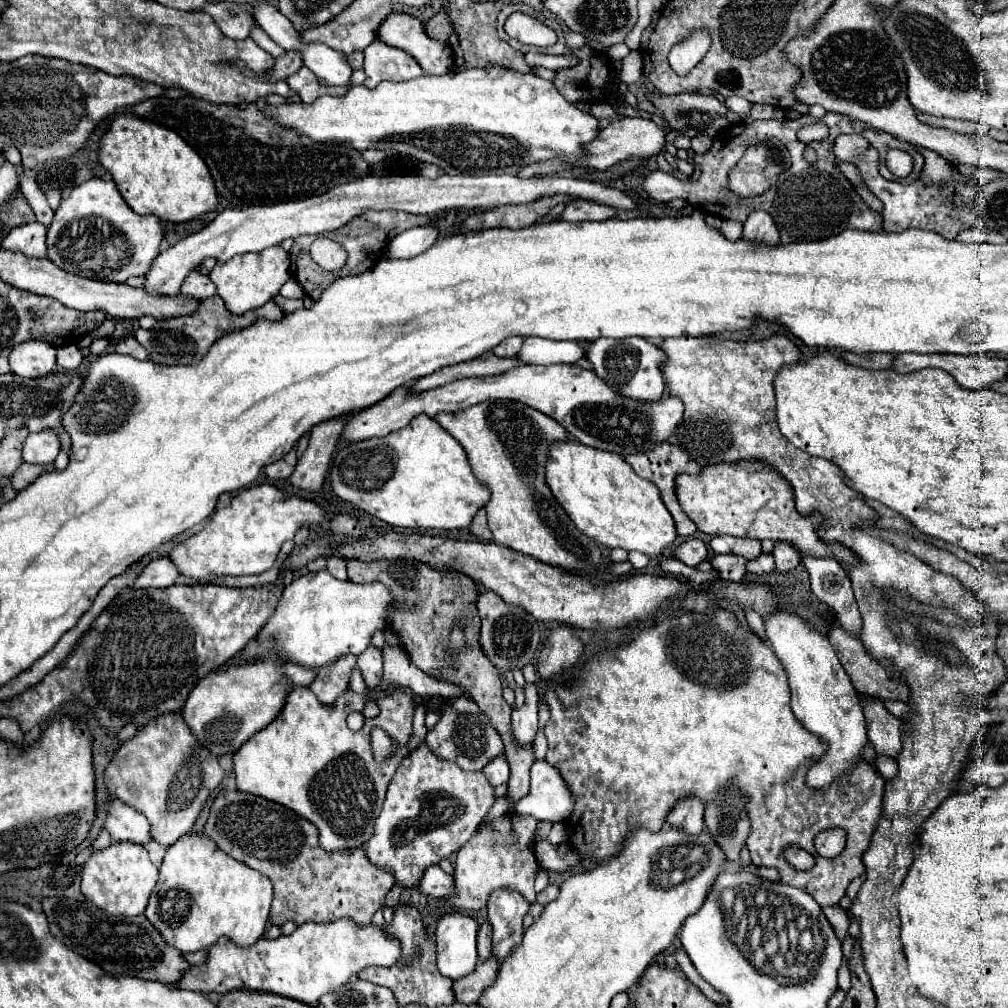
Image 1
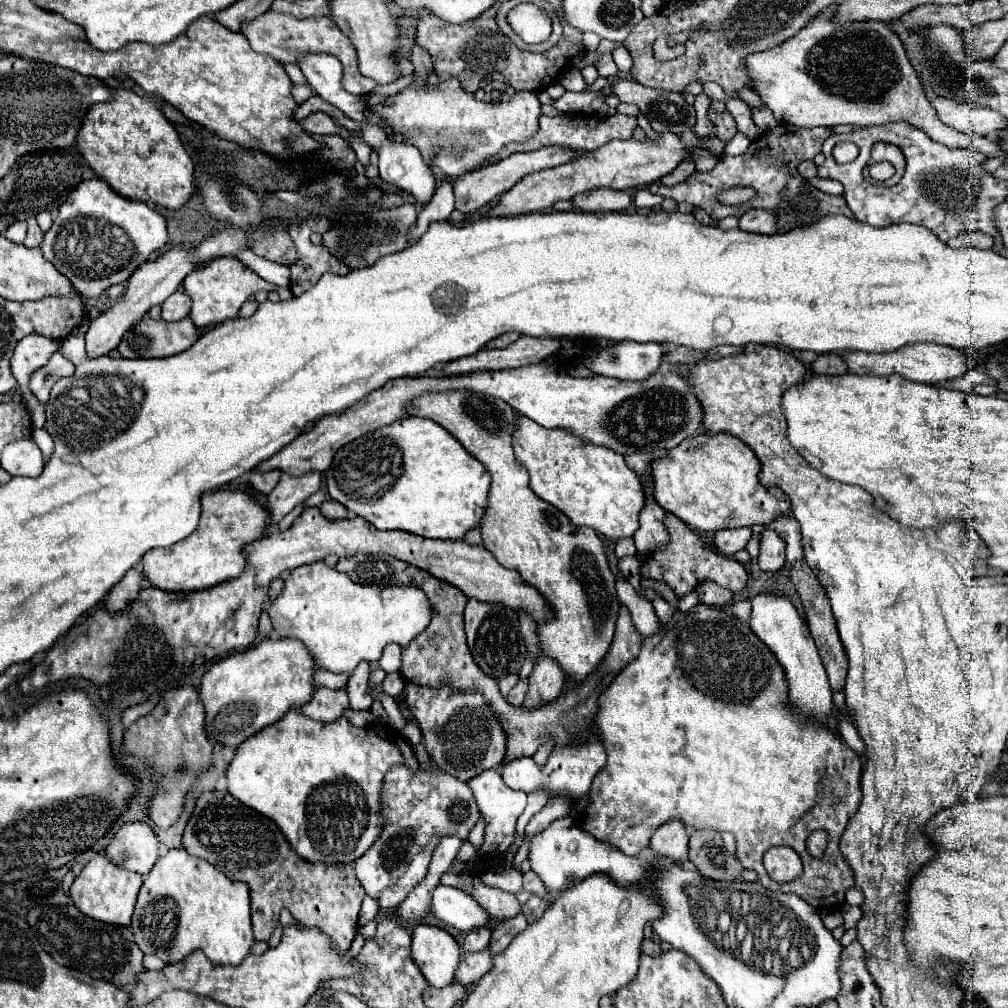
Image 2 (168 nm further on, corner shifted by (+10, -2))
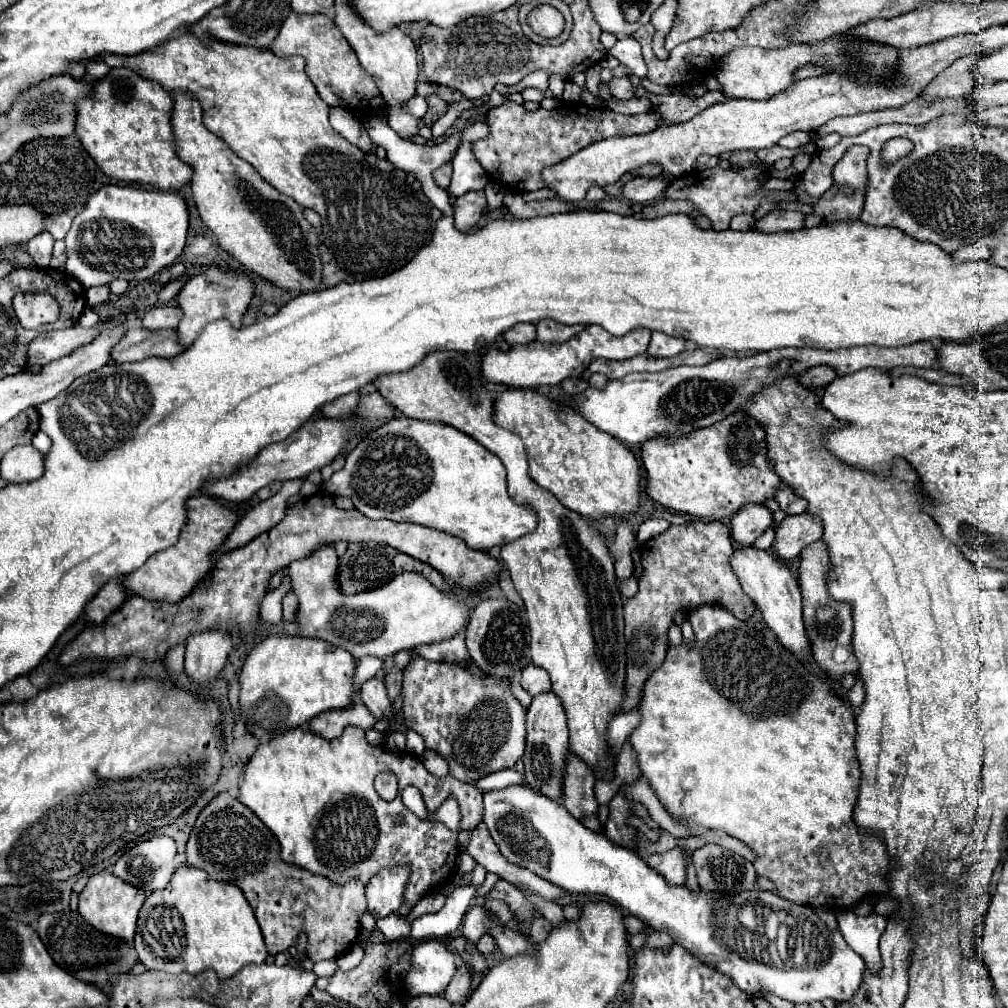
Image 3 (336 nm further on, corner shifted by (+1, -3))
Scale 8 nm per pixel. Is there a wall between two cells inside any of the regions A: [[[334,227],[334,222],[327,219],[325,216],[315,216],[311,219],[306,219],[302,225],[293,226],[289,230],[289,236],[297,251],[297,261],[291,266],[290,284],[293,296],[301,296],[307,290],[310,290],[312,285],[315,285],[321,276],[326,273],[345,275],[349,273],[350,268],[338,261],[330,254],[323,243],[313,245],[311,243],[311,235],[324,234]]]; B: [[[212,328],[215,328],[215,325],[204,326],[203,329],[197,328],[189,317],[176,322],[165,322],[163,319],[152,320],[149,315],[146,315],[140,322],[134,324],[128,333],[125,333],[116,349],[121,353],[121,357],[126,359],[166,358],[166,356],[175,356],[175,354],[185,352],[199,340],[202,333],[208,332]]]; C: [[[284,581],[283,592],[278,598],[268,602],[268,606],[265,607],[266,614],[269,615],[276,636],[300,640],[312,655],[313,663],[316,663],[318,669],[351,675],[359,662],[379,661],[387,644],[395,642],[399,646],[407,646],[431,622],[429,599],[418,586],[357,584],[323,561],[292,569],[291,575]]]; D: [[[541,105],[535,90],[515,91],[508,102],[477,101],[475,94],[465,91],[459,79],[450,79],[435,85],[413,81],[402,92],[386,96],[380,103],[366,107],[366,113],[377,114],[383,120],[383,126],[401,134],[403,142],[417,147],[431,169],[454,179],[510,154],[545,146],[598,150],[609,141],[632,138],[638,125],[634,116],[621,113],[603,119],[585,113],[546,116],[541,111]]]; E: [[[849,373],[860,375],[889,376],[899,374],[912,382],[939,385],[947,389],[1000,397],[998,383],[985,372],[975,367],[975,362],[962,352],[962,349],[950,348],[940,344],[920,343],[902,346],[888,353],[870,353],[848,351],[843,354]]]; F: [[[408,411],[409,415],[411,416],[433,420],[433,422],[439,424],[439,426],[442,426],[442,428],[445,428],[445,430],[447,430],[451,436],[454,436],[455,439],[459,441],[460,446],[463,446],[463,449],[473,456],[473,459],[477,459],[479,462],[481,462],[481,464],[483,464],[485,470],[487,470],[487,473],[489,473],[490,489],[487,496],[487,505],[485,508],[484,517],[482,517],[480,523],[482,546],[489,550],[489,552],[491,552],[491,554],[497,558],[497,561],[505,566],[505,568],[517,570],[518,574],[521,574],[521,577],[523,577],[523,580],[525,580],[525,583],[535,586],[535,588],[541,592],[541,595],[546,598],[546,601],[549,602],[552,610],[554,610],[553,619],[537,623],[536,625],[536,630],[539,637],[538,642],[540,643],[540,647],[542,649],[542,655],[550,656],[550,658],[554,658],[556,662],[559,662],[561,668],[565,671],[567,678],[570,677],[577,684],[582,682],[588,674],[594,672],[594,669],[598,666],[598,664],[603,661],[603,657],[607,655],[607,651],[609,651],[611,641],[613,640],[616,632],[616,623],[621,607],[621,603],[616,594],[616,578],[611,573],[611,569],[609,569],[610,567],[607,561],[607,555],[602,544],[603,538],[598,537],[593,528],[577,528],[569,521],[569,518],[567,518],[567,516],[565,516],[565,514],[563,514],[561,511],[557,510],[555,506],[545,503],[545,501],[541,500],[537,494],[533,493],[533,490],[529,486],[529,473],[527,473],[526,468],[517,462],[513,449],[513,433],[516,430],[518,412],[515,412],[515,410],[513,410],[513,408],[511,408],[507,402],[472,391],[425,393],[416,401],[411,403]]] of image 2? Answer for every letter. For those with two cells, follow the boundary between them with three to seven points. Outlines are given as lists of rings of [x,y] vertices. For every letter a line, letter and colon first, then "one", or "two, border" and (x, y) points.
A: one
B: one
C: one
D: two, border (542, 114), (533, 136), (520, 143), (509, 143), (497, 155), (497, 159)
E: two, border (974, 366), (955, 379), (946, 379), (937, 384)
F: one

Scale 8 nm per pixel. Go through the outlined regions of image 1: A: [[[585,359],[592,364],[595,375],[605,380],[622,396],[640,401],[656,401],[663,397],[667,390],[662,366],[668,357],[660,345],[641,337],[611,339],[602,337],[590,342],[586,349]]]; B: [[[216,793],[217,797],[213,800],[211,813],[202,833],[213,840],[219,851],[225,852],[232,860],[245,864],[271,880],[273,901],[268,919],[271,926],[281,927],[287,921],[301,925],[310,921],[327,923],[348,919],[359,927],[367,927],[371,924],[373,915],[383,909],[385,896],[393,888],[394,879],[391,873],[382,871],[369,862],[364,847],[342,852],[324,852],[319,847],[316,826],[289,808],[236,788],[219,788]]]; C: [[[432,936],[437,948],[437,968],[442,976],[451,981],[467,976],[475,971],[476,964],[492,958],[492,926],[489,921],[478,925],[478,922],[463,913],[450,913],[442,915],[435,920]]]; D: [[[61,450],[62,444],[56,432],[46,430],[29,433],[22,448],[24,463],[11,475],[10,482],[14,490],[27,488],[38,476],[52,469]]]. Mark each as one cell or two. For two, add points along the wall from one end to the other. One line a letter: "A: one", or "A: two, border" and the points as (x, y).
A: one
B: one
C: two, border (480, 925), (475, 938), (476, 954), (479, 961)
D: two, border (24, 463), (50, 464), (52, 466)

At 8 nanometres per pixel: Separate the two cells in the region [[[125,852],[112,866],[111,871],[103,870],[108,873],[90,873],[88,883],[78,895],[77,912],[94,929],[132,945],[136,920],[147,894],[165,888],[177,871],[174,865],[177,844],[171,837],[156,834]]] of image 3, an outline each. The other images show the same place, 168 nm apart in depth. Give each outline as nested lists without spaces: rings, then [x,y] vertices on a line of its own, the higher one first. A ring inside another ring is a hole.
[[[156,834],[148,840],[132,846],[125,852],[112,866],[111,871],[124,882],[136,887],[136,889],[145,891],[145,894],[165,888],[170,879],[173,879],[174,872],[177,871],[176,865],[174,865],[177,844],[171,837]]]
[[[103,871],[108,873],[96,873],[96,875],[94,872],[90,873],[88,883],[86,883],[82,893],[78,895],[77,912],[94,929],[132,945],[137,925],[136,920],[138,920],[140,909],[147,894],[116,877],[112,871]]]

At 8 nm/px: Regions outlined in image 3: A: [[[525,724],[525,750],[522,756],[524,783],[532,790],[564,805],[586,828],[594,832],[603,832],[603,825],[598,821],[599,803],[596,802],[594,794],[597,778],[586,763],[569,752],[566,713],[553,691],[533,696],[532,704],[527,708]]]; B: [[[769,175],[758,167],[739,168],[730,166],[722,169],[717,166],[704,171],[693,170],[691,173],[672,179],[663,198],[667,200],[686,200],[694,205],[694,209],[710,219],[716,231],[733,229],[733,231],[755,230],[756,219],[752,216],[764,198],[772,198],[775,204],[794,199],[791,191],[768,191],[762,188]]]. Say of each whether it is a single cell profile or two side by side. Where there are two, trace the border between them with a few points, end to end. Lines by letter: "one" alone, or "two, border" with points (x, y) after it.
A: two, border (569, 752), (564, 765), (565, 774), (561, 789), (562, 795), (558, 801)
B: two, border (752, 214), (741, 212), (730, 221), (729, 227)

